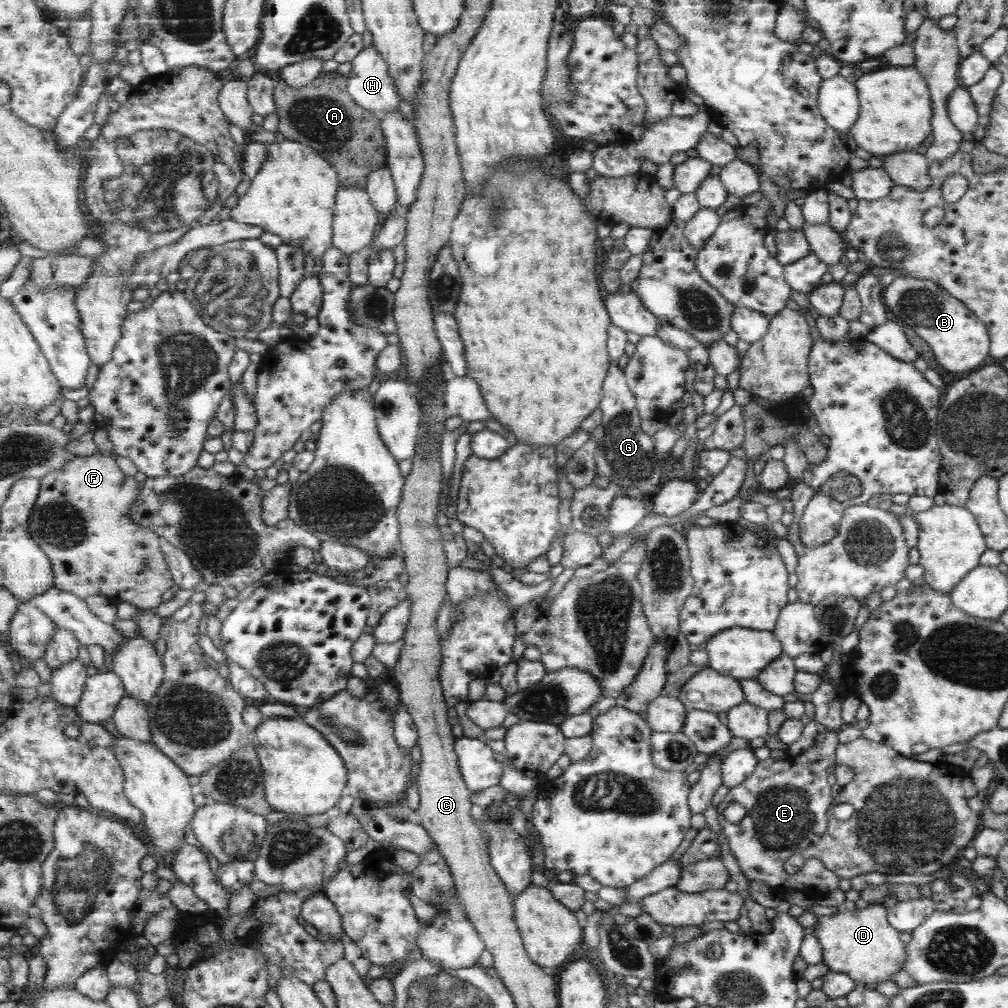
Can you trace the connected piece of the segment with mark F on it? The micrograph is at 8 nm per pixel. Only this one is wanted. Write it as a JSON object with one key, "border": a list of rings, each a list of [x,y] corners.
{"border":[[[97,453],[91,456],[73,456],[66,466],[43,478],[41,498],[30,519],[30,532],[53,560],[60,590],[78,594],[82,600],[100,594],[115,602],[129,602],[138,608],[158,608],[164,594],[177,581],[166,558],[164,539],[154,529],[138,524],[132,517],[133,506],[142,494],[142,484],[122,470],[114,456]]]}

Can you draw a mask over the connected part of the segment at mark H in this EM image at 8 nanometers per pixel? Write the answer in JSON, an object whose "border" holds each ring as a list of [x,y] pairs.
{"border":[[[373,44],[360,52],[353,61],[349,91],[354,100],[384,120],[390,112],[398,112],[402,102],[397,78],[382,52]]]}

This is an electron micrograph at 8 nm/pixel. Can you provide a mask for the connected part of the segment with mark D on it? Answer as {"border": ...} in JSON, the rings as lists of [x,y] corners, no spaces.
{"border":[[[881,902],[852,911],[840,907],[832,915],[820,916],[813,928],[822,945],[823,963],[834,972],[847,974],[856,983],[872,988],[880,982],[890,982],[906,964],[906,943],[900,938],[900,931],[890,925],[888,908]]]}

